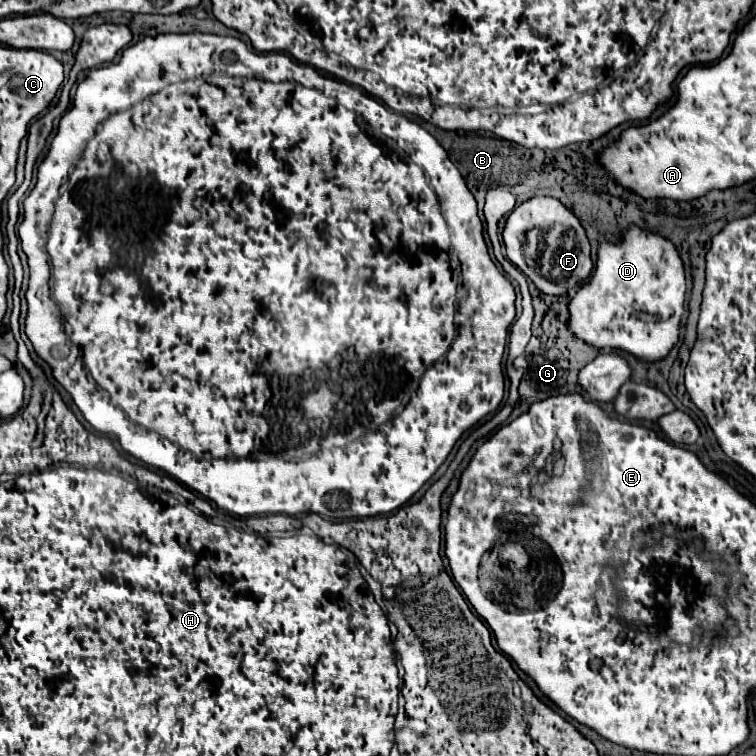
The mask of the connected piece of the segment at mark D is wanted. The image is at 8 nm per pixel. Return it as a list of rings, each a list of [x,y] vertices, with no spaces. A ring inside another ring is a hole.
[[[629,226],[621,234],[619,244],[601,242],[597,248],[595,272],[579,286],[569,300],[569,328],[577,340],[597,348],[599,352],[627,352],[643,362],[663,360],[679,342],[679,328],[685,316],[685,266],[677,246],[657,232]]]

